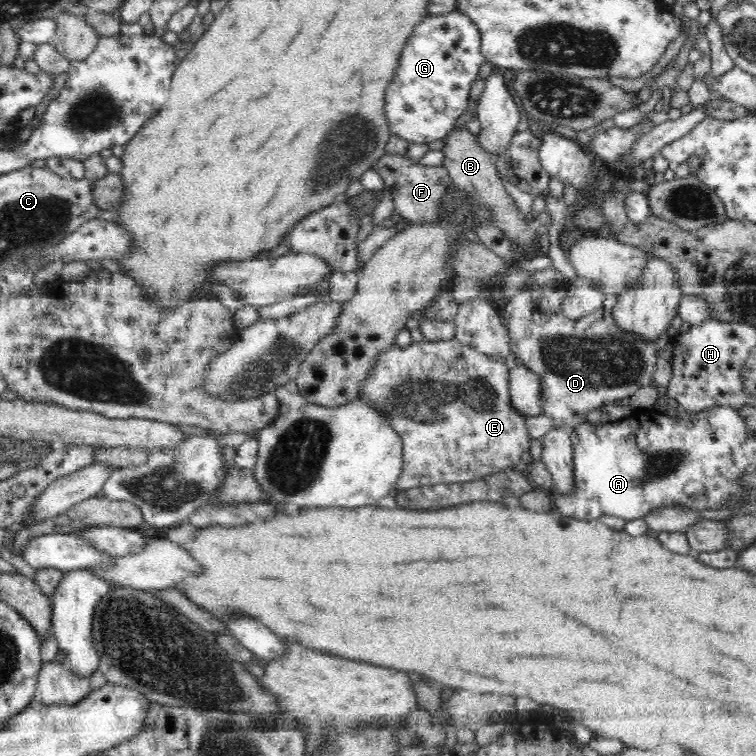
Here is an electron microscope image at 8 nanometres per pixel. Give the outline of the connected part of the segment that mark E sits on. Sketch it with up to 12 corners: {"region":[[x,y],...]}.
{"region":[[395,345],[359,395],[402,437],[397,490],[529,452],[504,360]]}

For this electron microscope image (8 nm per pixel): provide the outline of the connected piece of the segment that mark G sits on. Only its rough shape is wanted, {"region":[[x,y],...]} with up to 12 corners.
{"region":[[463,12],[423,18],[385,90],[391,134],[446,137],[484,61]]}

